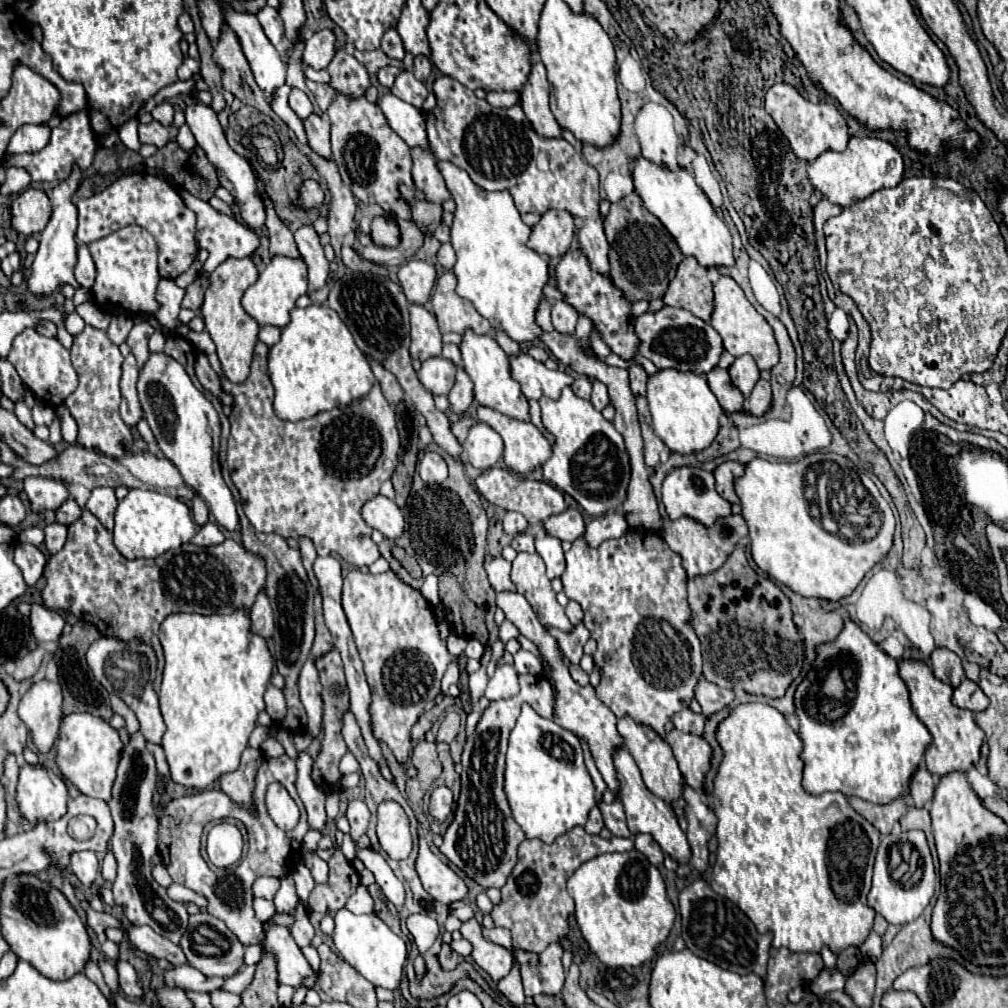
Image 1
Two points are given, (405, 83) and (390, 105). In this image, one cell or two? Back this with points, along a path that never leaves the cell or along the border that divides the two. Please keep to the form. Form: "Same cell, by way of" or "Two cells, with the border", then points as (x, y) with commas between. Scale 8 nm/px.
Two cells, with the border (391, 91), (393, 95), (402, 99), (405, 103), (422, 109)

